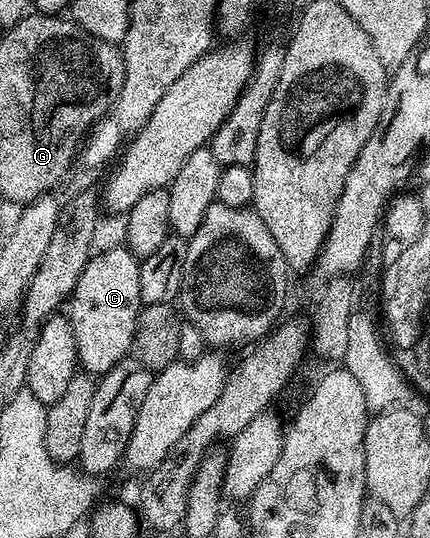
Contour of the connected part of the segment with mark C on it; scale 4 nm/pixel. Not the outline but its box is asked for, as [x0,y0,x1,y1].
[67,248,141,374]

